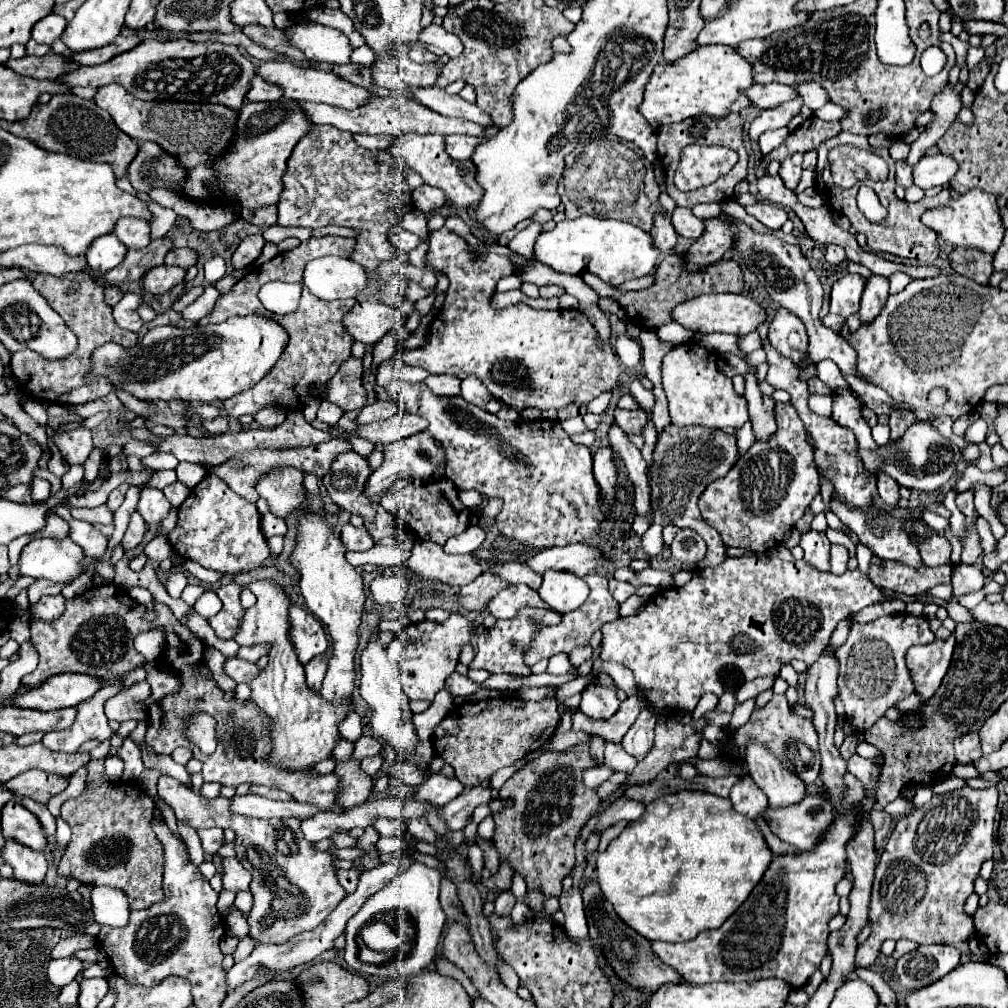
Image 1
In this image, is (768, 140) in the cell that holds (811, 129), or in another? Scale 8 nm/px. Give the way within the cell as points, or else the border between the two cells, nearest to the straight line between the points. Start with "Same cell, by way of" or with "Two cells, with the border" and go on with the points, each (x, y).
Two cells, with the border (760, 156), (766, 156), (766, 154), (781, 146), (791, 131)

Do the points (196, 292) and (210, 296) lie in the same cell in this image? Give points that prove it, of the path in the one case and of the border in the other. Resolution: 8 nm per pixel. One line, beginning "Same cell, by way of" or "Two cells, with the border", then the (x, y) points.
Two cells, with the border (181, 313), (184, 308), (193, 304), (202, 296), (205, 287)

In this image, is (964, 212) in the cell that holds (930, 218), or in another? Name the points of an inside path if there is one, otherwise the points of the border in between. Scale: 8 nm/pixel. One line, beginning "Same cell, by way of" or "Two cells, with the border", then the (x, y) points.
Same cell, by way of (949, 225)

